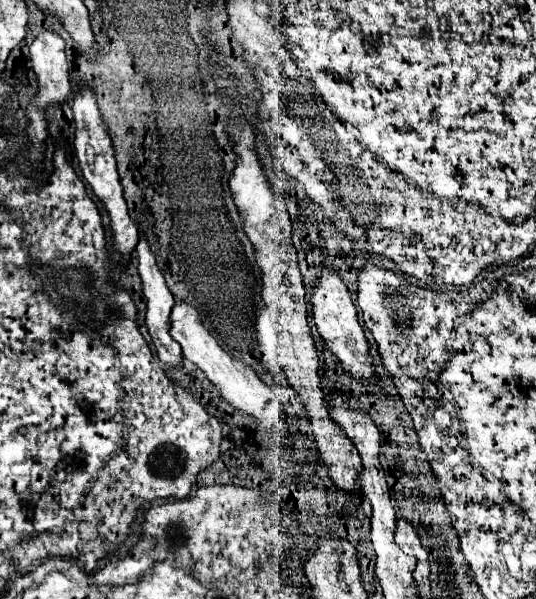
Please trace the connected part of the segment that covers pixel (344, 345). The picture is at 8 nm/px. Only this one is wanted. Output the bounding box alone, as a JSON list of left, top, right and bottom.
[312,269,376,381]

